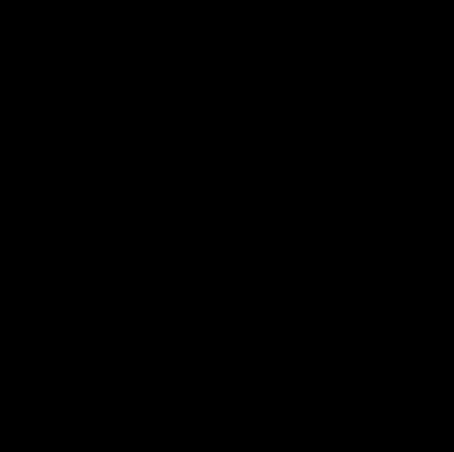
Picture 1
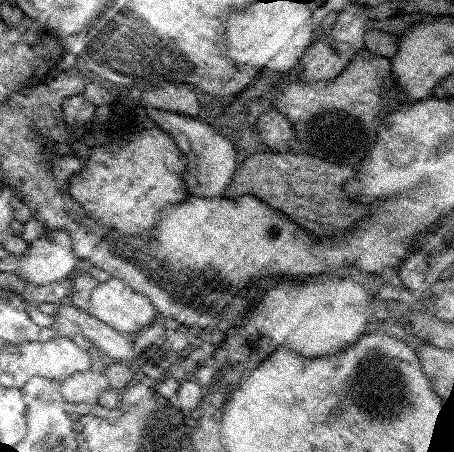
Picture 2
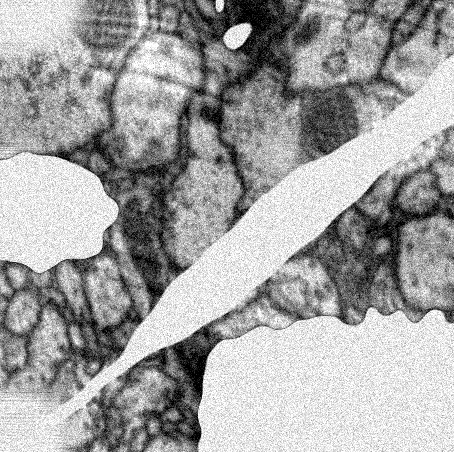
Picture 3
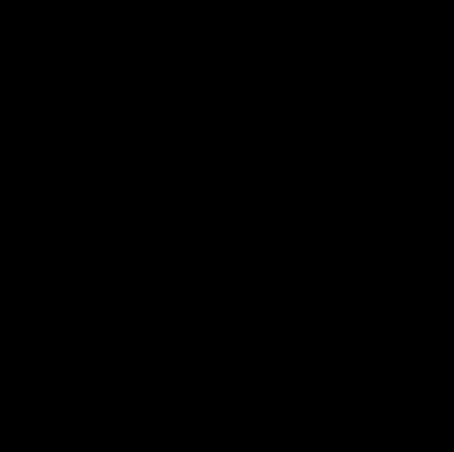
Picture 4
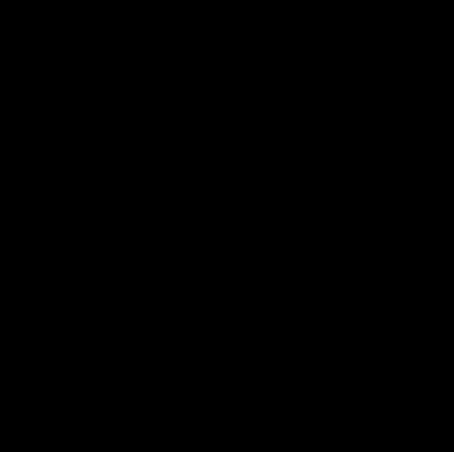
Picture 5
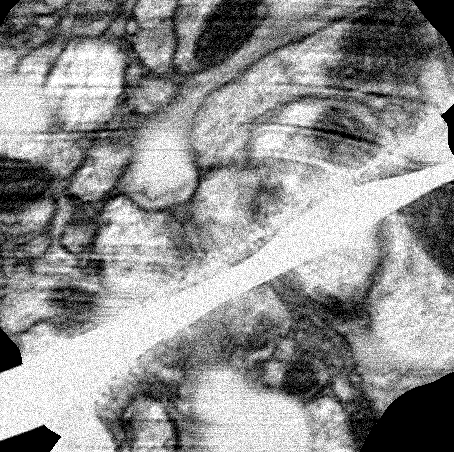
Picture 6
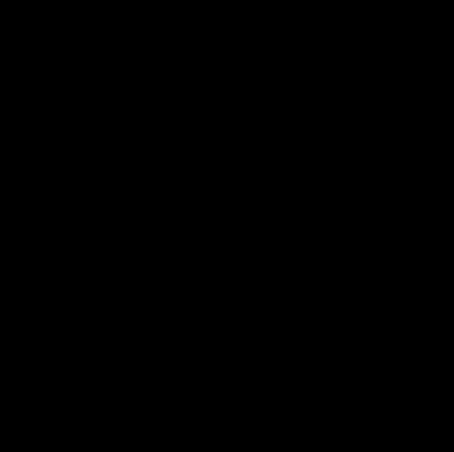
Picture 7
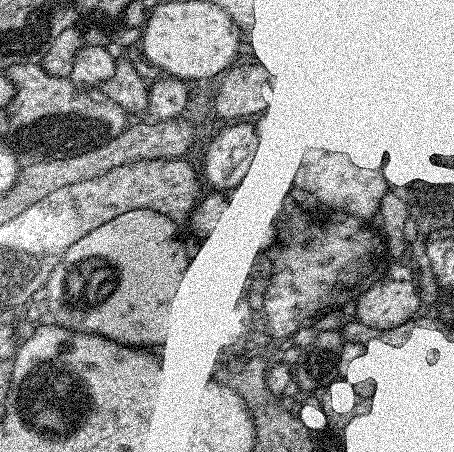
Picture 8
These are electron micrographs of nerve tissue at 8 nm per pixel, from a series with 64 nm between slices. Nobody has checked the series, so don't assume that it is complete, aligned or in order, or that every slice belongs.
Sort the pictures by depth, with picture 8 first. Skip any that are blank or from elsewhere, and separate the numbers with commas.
8, 6, 3, 2

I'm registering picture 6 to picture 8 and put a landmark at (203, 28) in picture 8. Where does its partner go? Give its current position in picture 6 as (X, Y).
(69, 98)

